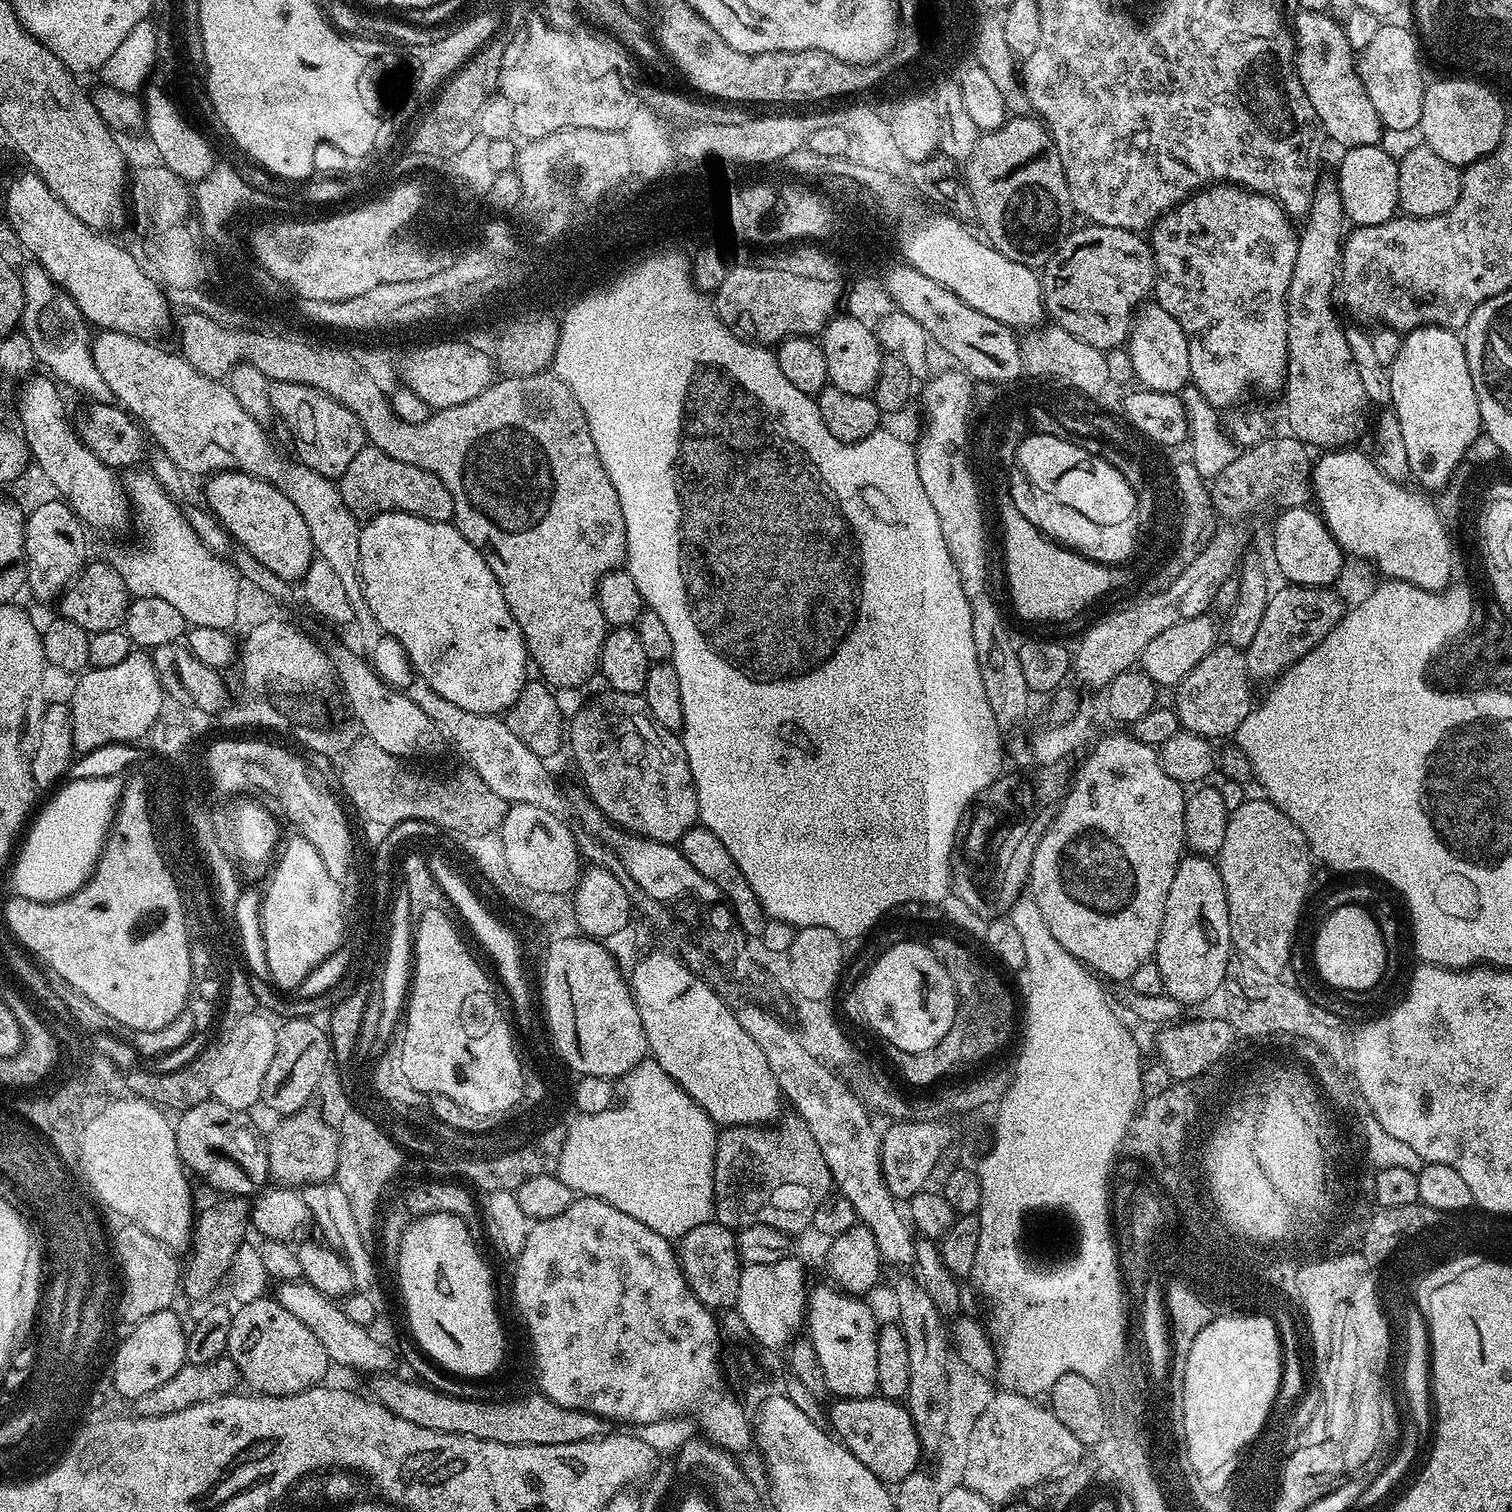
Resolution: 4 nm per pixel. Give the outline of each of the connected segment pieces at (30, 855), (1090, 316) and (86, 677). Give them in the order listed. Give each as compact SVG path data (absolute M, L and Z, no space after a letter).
M119 777L69 779L44 810L33 819L29 834L21 843L12 866L22 870L22 876L12 880L11 891L31 901L43 904L65 900L76 893L92 876L100 859L104 842L120 803L123 781Z
M1091 222L1083 226L1085 228L1077 227L1069 231L1056 253L1048 259L1039 273L1044 310L1047 319L1055 327L1074 334L1074 338L1090 346L1111 350L1121 347L1127 341L1138 309L1149 299L1156 282L1156 263L1152 257L1151 243L1143 235L1128 228L1102 226Z
M144 650L132 651L118 666L89 667L77 680L80 681L72 692L70 707L74 749L80 754L107 744L143 741L166 708L164 687L160 685L151 655Z

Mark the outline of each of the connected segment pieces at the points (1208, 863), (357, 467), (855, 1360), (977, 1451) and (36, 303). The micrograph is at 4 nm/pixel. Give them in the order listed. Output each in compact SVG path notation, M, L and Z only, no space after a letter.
M1185 855L1174 874L1174 882L1170 882L1170 894L1166 894L1166 910L1154 957L1158 970L1162 970L1165 993L1173 996L1182 1006L1200 1004L1210 999L1216 991L1219 993L1225 987L1230 961L1233 959L1231 956L1234 956L1234 949L1230 934L1230 914L1217 861L1206 856Z
M371 446L358 450L354 462L350 462L350 466L346 466L346 470L338 477L338 487L346 509L360 522L370 521L387 512L405 512L411 516L445 522L454 517L454 498L450 498L450 490L442 486L438 477L418 466L410 466L410 462L398 462L398 458L390 458L390 454L382 454L382 450Z
M825 1283L807 1293L806 1337L818 1354L828 1391L841 1400L875 1396L878 1392L876 1316L867 1299L849 1295L831 1283Z
M1017 1392L997 1393L967 1431L960 1475L963 1487L980 1488L978 1494L994 1506L1009 1503L1016 1494L1028 1490L1029 1481L1020 1480L1020 1475L1040 1476L1036 1478L1044 1482L1058 1480L1077 1467L1086 1453L1085 1446L1066 1430L1048 1406L1039 1408L1033 1397Z
M35 262L29 265L21 273L24 294L21 329L30 340L37 363L42 368L48 368L46 370L59 383L64 382L84 394L89 394L91 401L100 404L113 403L113 392L94 366L91 352L92 332L84 315L68 292L58 288L43 267Z

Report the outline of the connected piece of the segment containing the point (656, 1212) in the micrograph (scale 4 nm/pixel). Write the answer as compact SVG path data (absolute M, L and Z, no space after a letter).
M645 1058L638 1062L638 1066L634 1066L625 1076L615 1081L615 1086L616 1099L611 1108L602 1110L602 1114L587 1114L587 1119L577 1120L568 1138L568 1144L562 1147L555 1175L559 1176L562 1182L566 1182L566 1186L570 1186L570 1190L577 1197L601 1200L608 1208L622 1210L622 1214L638 1218L638 1222L642 1222L642 1226L650 1226L654 1234L662 1234L667 1240L678 1242L687 1232L694 1230L694 1226L702 1226L713 1219L712 1171L716 1157L718 1126L706 1114L706 1110L702 1110L702 1106L698 1106L698 1102L694 1102L694 1098L690 1098L690 1094L686 1094L686 1090L682 1090L682 1086L678 1086L678 1082L674 1082L674 1078L670 1078L670 1074L666 1074L666 1070L662 1070L662 1066L658 1066L654 1059Z

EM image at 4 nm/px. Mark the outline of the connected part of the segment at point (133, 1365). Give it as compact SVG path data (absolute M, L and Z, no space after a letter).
M172 1308L158 1310L158 1314L142 1318L142 1322L138 1322L130 1334L114 1349L115 1356L110 1363L110 1373L118 1397L135 1402L142 1394L162 1386L162 1382L167 1382L173 1374L178 1374L178 1370L182 1370L182 1366L188 1363L187 1341L186 1324L180 1321L176 1310Z

